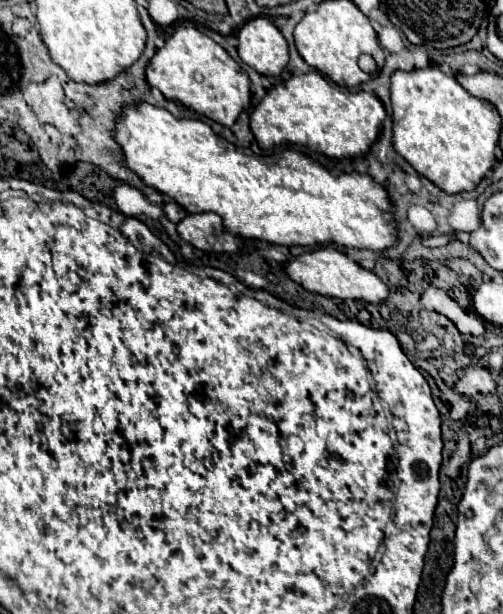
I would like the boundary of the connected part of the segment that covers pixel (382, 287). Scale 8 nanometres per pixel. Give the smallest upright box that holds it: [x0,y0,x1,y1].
[286,246,388,304]

